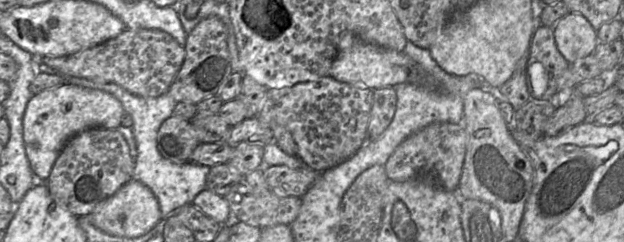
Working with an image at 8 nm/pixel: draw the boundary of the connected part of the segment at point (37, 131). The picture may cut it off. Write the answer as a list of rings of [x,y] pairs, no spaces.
[[[64,85],[32,95],[24,114],[23,139],[26,156],[37,180],[48,180],[54,163],[70,138],[88,128],[116,129],[121,126],[124,113],[120,101],[110,93],[78,85]]]

